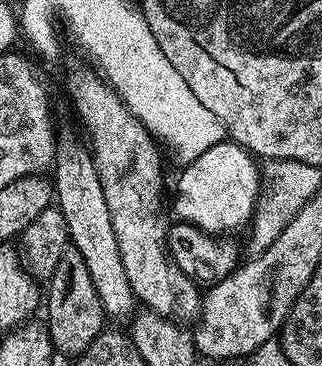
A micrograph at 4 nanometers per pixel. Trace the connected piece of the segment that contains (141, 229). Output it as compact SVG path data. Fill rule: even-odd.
M86 68L75 69L68 75L67 93L75 104L80 123L91 136L91 158L97 167L105 203L109 205L109 219L113 221L113 235L117 237L125 279L129 279L136 302L150 312L176 323L198 322L200 286L175 266L167 252L169 221L162 213L163 169L159 166L156 140L98 72Z

